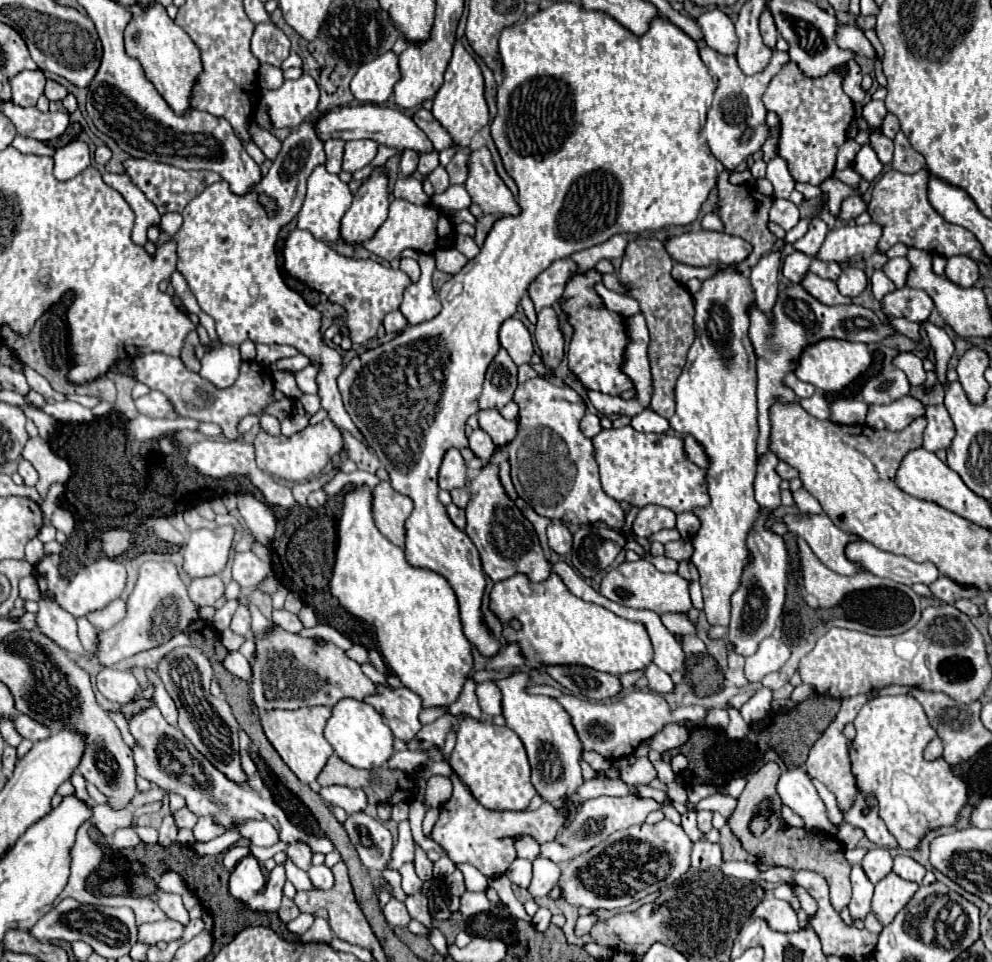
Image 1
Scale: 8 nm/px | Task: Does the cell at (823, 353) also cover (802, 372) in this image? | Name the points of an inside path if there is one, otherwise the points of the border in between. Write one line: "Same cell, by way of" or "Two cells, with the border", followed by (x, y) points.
Same cell, by way of (803, 372)

